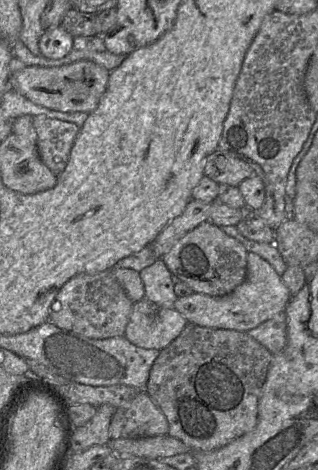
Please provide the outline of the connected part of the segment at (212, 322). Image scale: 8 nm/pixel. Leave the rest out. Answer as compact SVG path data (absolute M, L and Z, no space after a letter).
M248 253L246 279L233 292L221 297L193 293L187 297L177 298L174 309L188 323L213 329L247 332L257 328L277 314L285 312L291 297L282 277L273 267L259 255Z

